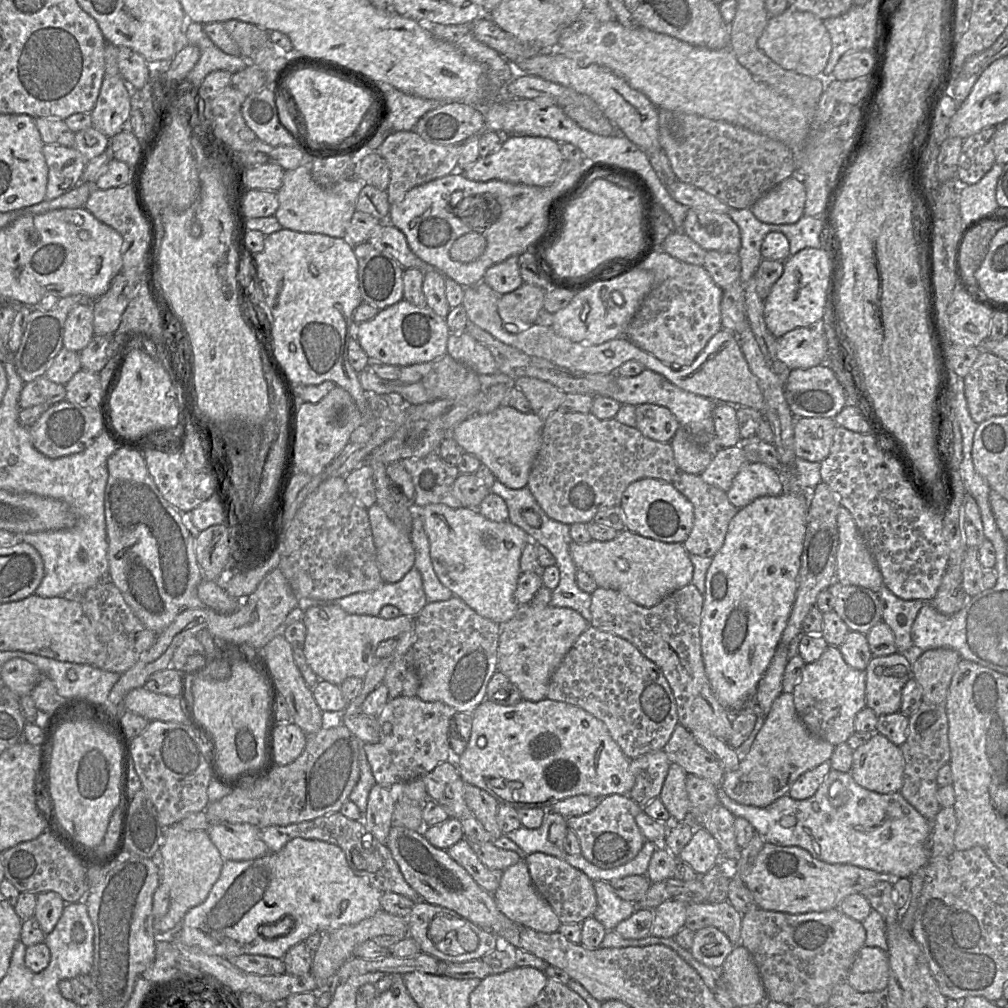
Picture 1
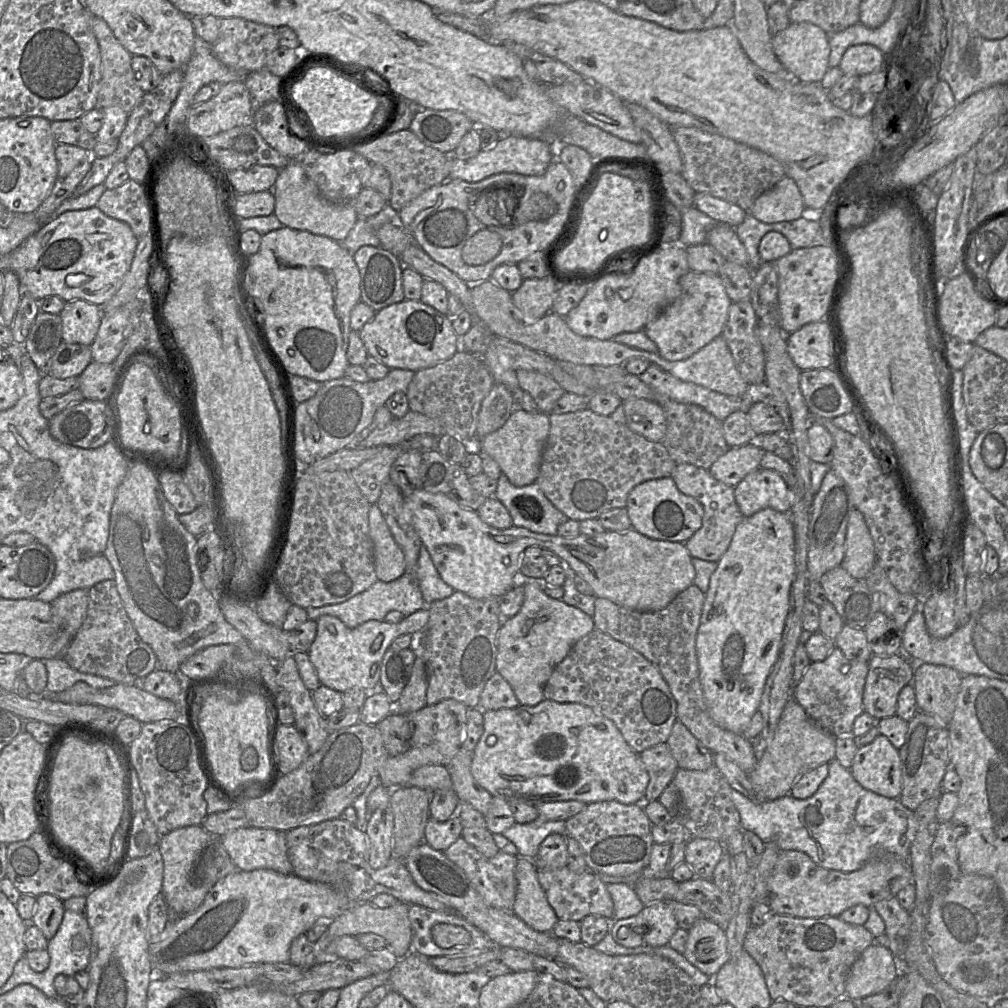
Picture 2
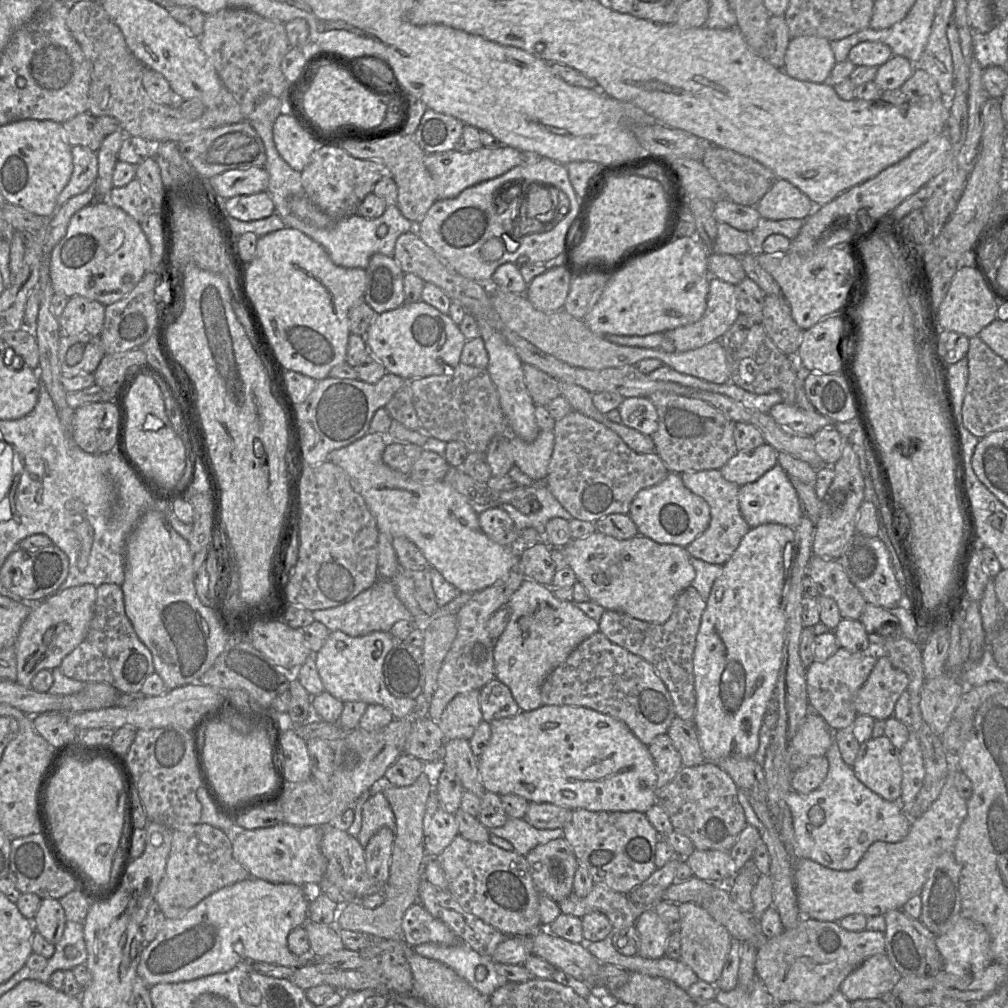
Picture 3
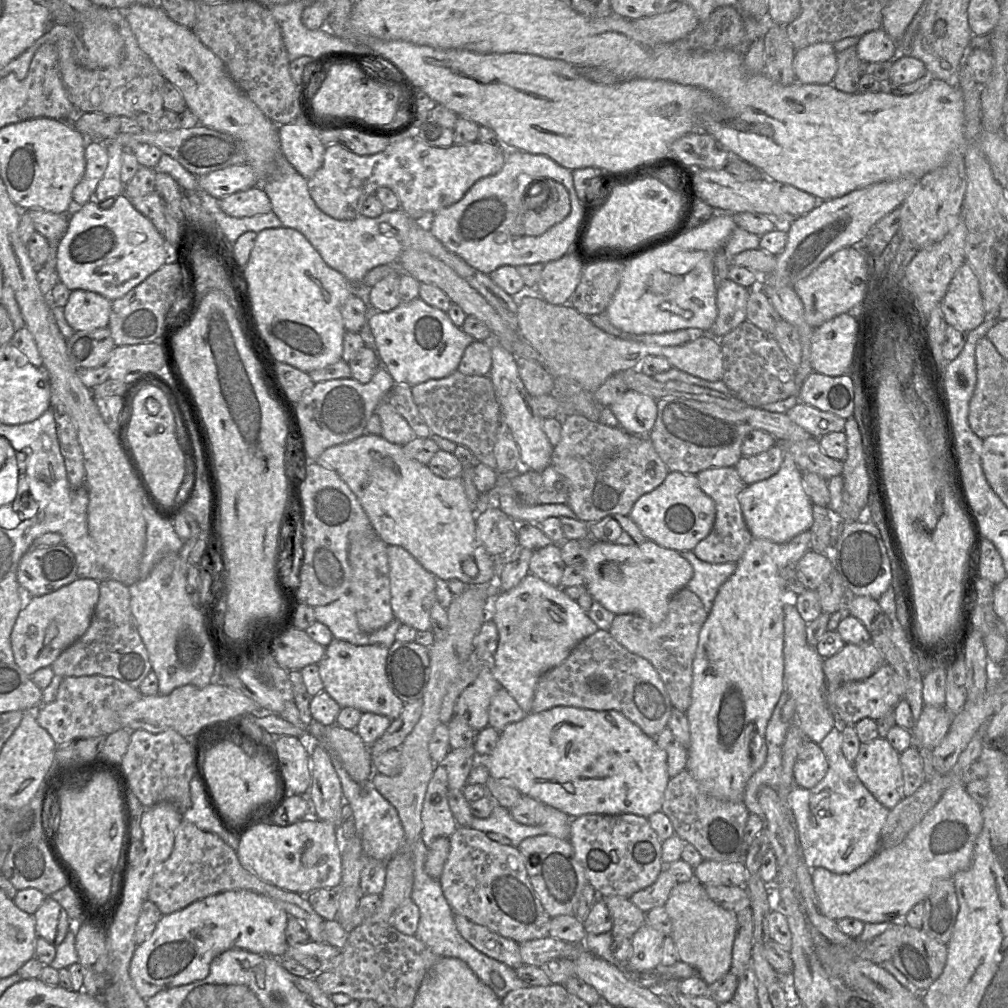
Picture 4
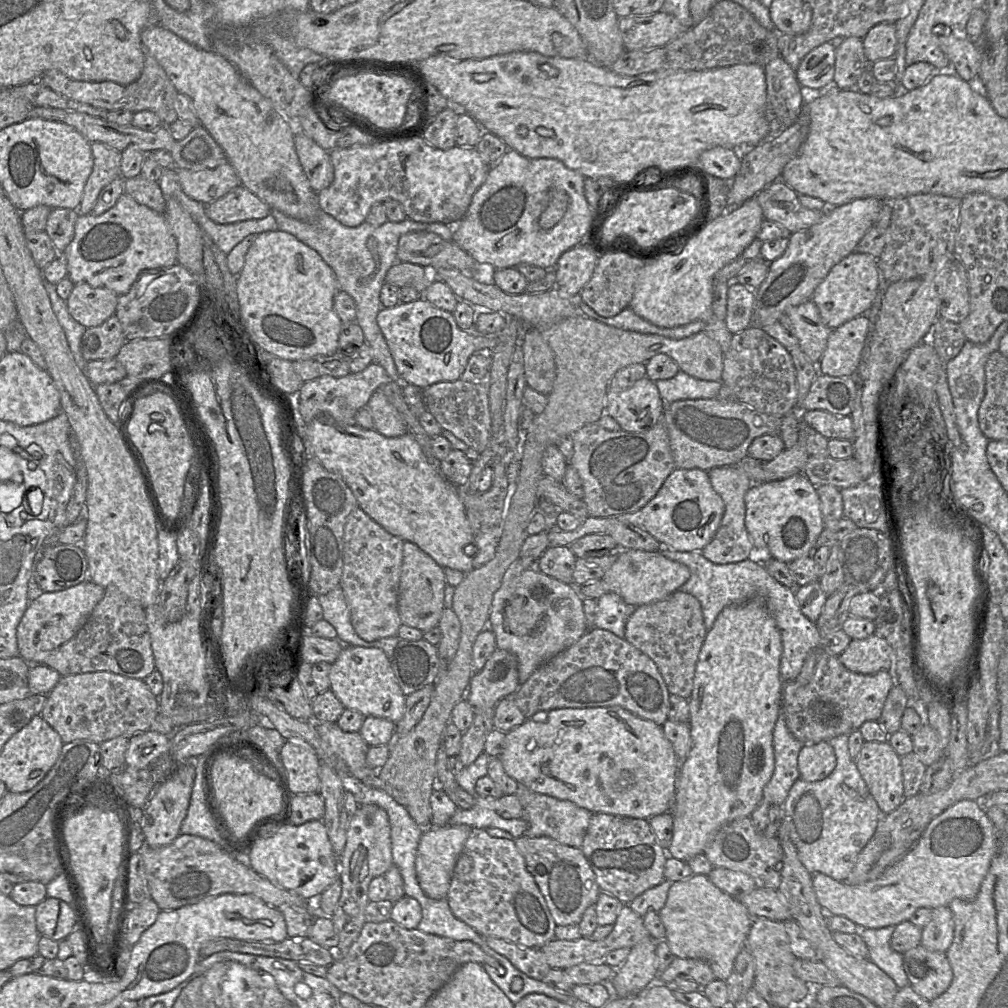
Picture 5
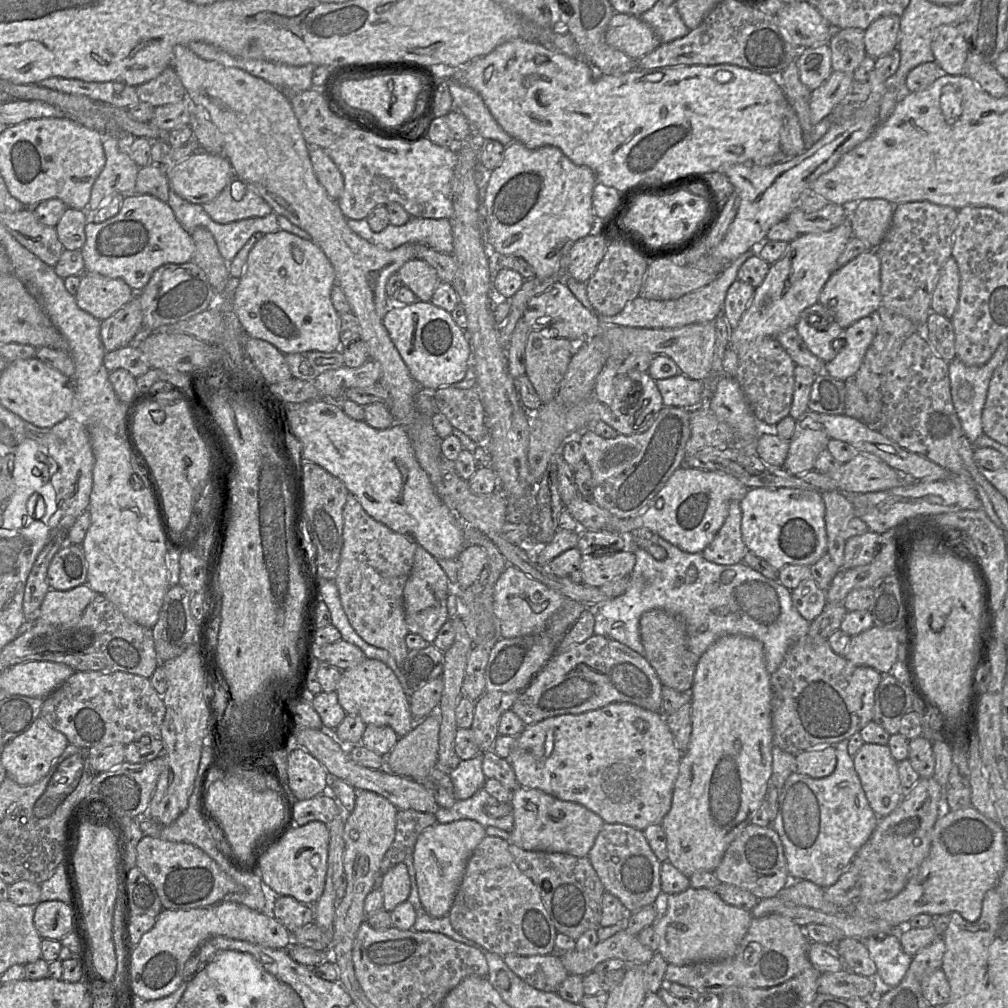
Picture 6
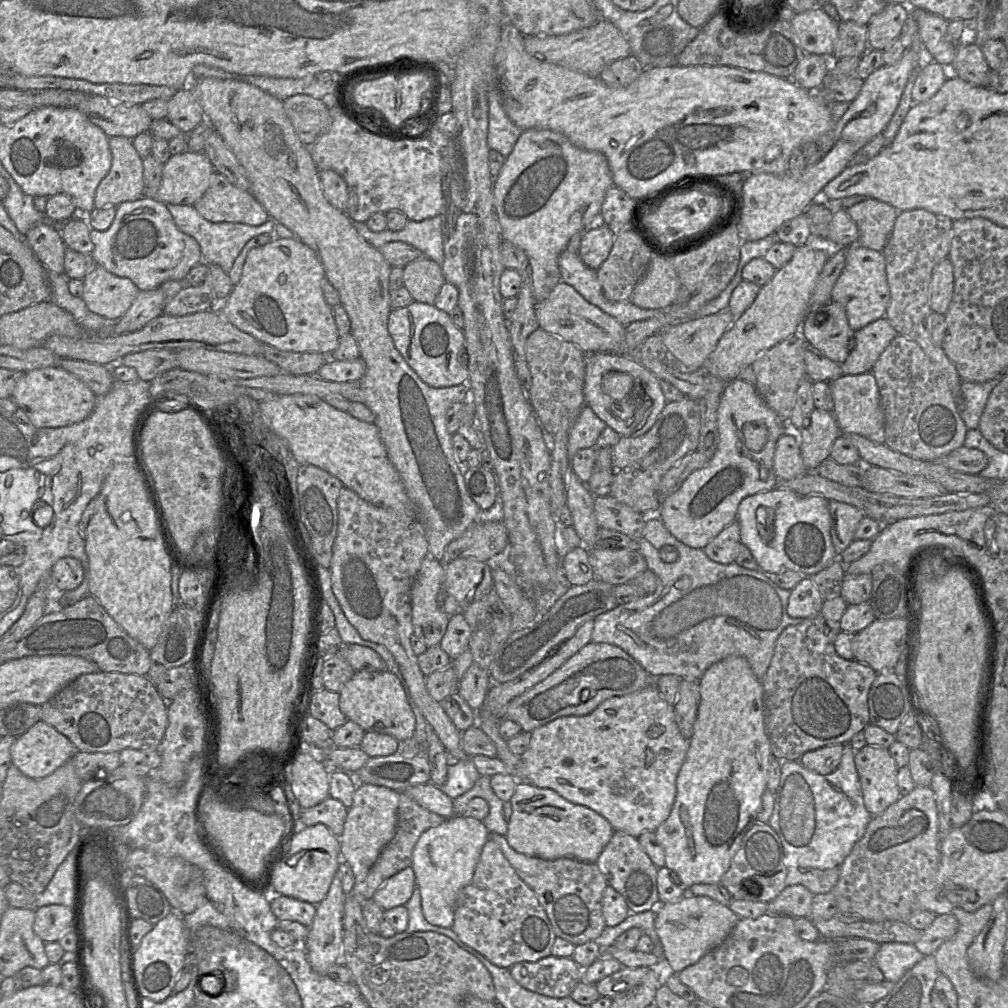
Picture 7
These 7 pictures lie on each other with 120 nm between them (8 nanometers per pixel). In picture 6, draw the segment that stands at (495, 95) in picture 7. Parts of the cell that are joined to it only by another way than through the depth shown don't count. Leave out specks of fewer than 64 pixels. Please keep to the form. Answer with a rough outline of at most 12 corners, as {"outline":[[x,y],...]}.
{"outline":[[448,79],[453,109],[472,133],[499,141],[514,139],[497,123],[481,96]]}

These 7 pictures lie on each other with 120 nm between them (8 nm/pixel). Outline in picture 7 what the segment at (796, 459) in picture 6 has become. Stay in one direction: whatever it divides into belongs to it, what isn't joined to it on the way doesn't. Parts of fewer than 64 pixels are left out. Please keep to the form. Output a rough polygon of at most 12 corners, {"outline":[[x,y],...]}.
{"outline":[[815,408],[796,433],[805,467],[816,472],[842,432],[832,412]]}

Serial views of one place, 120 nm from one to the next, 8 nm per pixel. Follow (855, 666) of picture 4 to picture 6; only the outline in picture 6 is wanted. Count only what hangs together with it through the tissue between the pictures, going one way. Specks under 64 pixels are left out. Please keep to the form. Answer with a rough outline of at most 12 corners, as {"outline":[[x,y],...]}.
{"outline":[[872,626],[851,636],[844,658],[888,674],[899,630]]}

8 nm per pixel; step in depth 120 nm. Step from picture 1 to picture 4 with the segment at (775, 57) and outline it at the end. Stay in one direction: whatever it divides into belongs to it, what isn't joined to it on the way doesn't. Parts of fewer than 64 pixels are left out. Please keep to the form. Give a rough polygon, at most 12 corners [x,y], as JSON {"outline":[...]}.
{"outline":[[820,42],[795,51],[796,80],[831,84],[837,53]]}

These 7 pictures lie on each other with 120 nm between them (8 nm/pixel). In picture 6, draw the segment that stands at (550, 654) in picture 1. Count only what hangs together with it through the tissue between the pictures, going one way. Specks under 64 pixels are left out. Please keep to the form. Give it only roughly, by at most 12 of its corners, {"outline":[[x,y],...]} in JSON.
{"outline":[[507,565],[494,587],[501,637],[541,632],[565,596]]}

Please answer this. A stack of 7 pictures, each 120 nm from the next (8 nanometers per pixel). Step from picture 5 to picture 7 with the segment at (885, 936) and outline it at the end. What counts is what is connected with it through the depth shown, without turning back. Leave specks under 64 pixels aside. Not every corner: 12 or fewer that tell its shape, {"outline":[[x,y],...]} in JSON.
{"outline":[[880,944],[872,962],[897,983],[924,956],[914,944]]}

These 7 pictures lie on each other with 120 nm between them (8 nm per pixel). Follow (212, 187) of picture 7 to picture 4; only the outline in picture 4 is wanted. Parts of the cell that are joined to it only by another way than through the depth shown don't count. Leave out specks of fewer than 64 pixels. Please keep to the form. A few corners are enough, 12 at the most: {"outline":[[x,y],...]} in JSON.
{"outline":[[261,186],[219,199],[227,215],[253,217],[272,211]]}

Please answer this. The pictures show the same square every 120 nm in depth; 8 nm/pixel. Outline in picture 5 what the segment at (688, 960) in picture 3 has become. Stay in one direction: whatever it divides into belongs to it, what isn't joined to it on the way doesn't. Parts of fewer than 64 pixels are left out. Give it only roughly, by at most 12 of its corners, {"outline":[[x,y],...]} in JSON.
{"outline":[[707,876],[658,912],[676,958],[727,980],[754,922]]}

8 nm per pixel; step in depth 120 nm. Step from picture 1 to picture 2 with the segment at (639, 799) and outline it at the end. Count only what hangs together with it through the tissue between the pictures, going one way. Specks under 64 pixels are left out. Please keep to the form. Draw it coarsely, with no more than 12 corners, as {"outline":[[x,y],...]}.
{"outline":[[667,742],[639,755],[649,775],[644,802],[658,800],[678,769]]}

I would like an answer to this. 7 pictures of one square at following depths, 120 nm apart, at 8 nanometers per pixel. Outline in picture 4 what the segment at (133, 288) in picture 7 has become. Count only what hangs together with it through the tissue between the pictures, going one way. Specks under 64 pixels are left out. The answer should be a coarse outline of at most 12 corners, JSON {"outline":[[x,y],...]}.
{"outline":[[72,290],[64,316],[75,331],[107,327],[112,301]]}

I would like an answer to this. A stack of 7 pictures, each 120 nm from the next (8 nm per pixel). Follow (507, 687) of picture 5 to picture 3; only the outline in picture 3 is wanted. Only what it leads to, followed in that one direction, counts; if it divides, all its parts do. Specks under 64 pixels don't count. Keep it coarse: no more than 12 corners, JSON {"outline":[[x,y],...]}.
{"outline":[[480,690],[458,694],[437,721],[445,741],[470,740]]}

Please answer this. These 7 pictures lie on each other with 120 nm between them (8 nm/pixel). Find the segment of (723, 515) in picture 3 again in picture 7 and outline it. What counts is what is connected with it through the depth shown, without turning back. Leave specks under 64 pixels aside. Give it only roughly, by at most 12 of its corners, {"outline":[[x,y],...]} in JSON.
{"outline":[[736,519],[703,548],[714,562],[735,562],[740,542]]}

